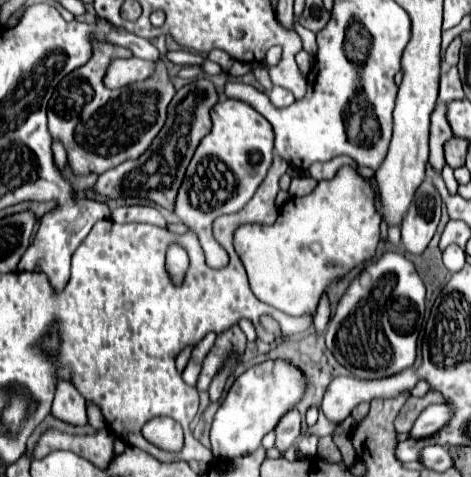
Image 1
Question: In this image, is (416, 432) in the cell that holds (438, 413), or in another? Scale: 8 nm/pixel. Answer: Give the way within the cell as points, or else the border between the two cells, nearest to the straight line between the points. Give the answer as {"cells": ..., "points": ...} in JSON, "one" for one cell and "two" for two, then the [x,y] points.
{"cells":"one","points":[[427,419]]}

